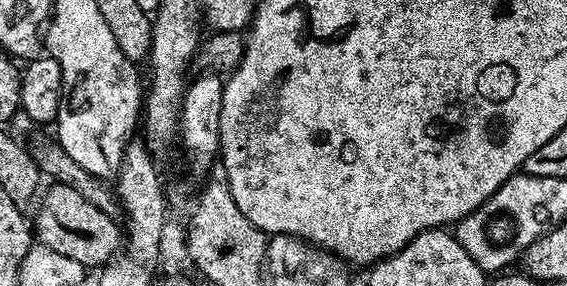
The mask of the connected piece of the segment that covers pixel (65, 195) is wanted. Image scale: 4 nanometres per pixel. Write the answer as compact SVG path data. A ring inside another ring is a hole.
M52 183L43 190L38 204L35 206L34 237L39 244L45 245L51 251L74 259L85 267L103 267L121 252L122 231L120 225L110 215L102 215L90 199L82 199L74 187L66 187L59 183Z

